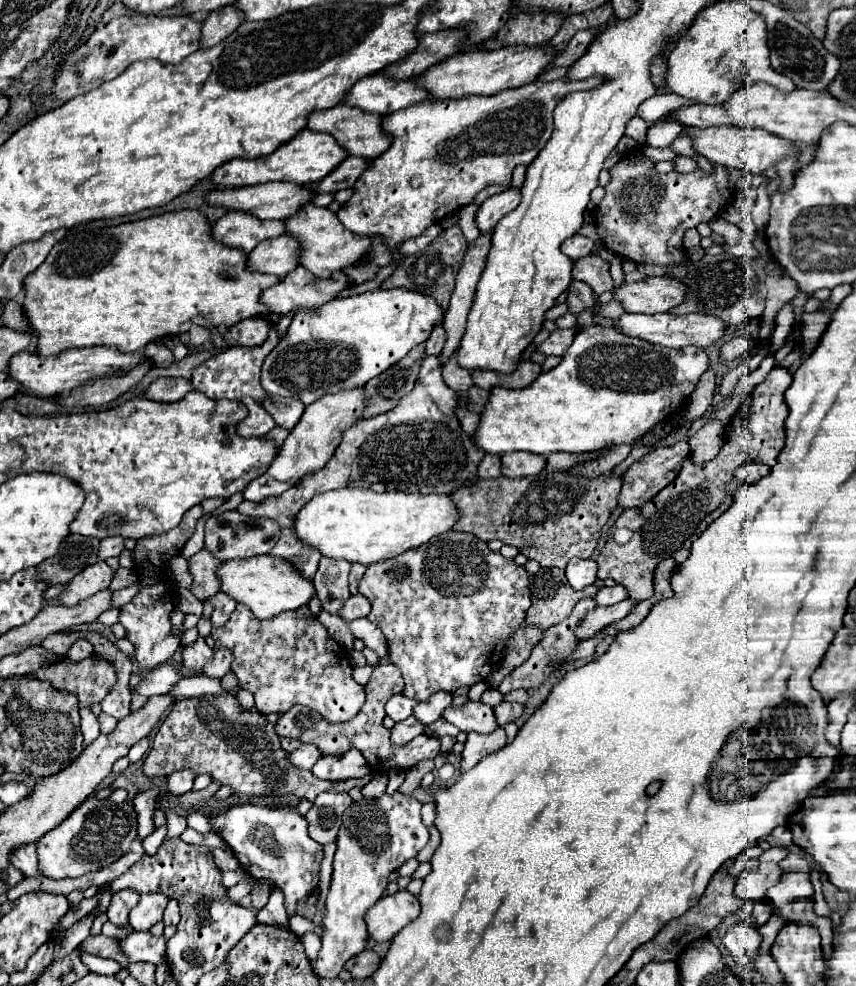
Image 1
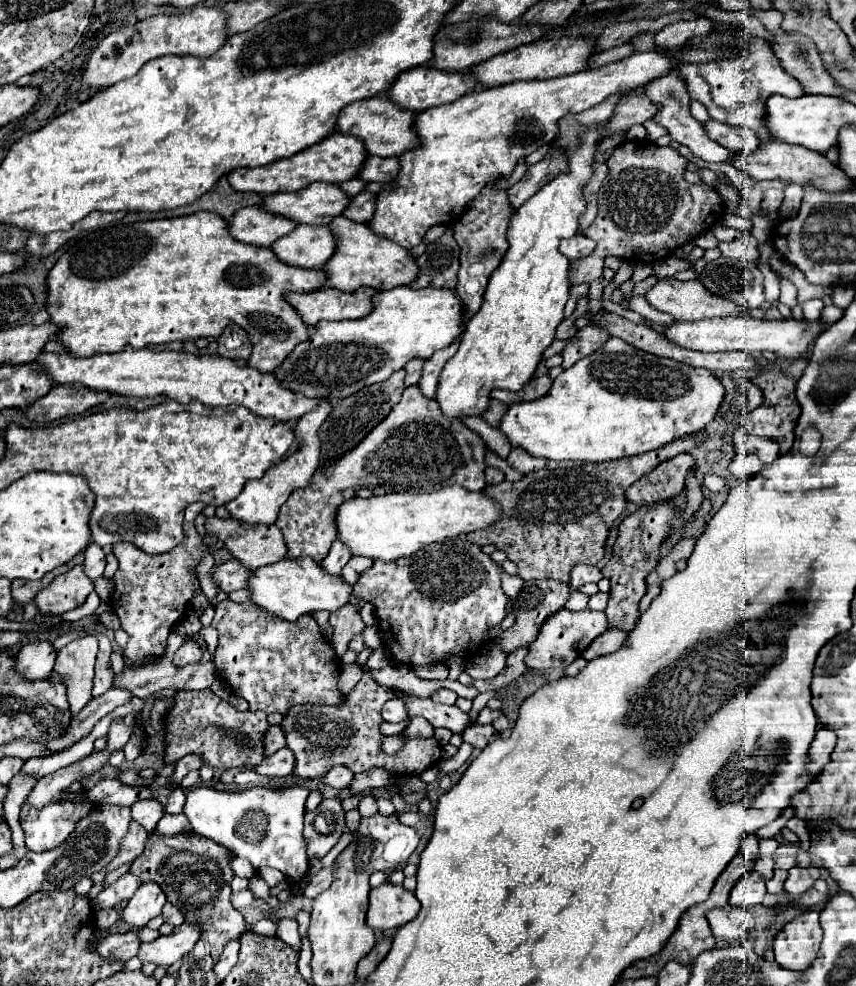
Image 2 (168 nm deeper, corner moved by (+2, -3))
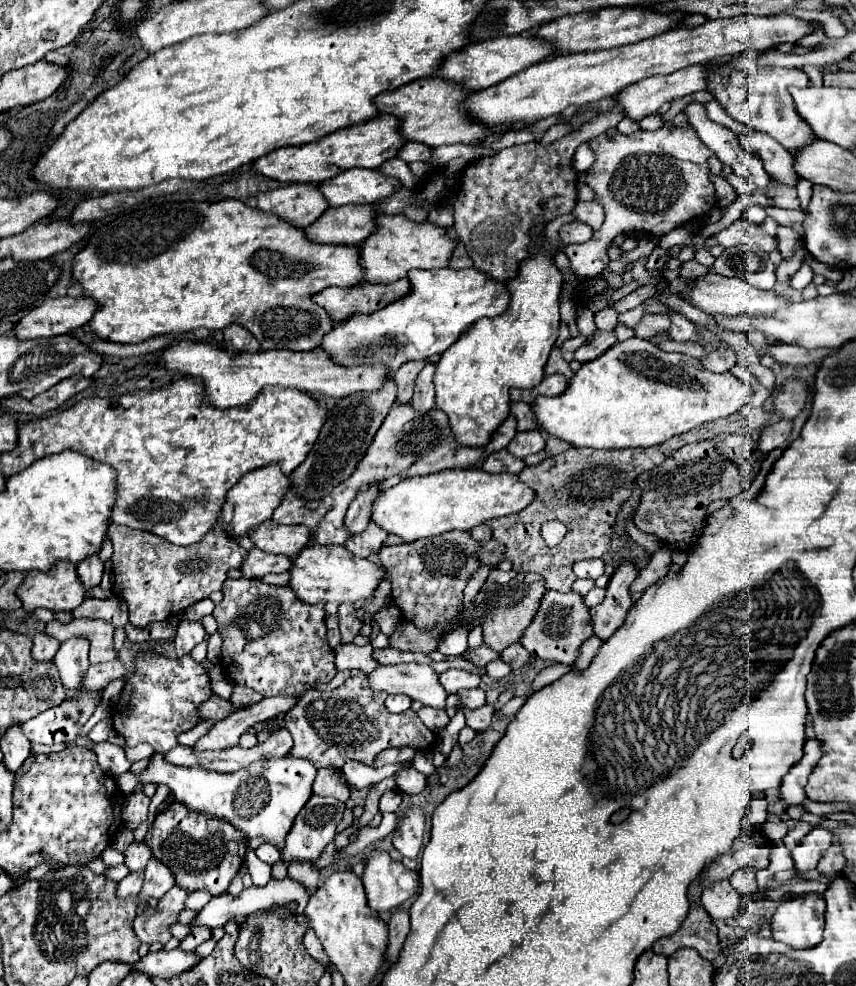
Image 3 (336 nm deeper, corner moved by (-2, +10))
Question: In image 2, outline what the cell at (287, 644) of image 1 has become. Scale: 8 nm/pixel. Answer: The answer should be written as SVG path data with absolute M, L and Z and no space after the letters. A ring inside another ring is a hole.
M221 601L211 623L219 631L213 663L217 673L231 685L237 697L249 701L251 711L285 715L293 705L343 705L345 695L337 689L339 657L325 641L311 615L289 623L267 615L251 601Z

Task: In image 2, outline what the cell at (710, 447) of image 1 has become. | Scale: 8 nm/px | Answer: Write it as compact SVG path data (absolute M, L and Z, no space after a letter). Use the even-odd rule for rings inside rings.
M695 467L695 469L693 469L693 471L686 476L687 501L683 510L681 511L681 516L683 518L682 524L688 522L692 518L694 512L700 508L704 500L700 483L695 476L696 469L697 467Z

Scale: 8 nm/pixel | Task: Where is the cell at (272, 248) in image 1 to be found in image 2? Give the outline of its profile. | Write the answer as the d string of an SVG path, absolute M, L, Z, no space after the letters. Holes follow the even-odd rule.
M297 225L289 235L271 245L281 263L301 269L321 267L333 255L333 249L333 235L317 225Z

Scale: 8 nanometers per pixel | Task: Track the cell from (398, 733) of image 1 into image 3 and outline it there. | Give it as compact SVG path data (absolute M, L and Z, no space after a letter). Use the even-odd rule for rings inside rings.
M425 706L425 708L421 708L417 714L419 714L419 718L423 720L423 724L425 724L431 732L435 732L435 734L439 734L439 732L449 724L449 716L447 716L447 712L441 710L441 708L429 708L429 706Z

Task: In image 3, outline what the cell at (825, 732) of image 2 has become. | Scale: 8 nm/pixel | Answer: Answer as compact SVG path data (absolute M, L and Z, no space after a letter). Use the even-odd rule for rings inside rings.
M813 738L807 740L803 760L799 764L795 764L791 768L791 772L783 778L777 800L767 804L767 814L783 816L791 806L799 806L799 804L803 804L803 800L807 800L807 796L805 796L807 776L809 776L809 772L813 772L819 758L821 758L821 748L819 748L817 740L813 740Z

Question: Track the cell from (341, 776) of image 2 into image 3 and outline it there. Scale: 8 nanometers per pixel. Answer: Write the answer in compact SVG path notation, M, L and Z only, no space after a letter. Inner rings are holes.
M349 762L343 766L343 774L351 786L367 788L367 786L373 786L373 784L393 776L397 770L401 770L402 766L402 763L395 763L382 768L373 768L373 766L365 766L361 762Z

